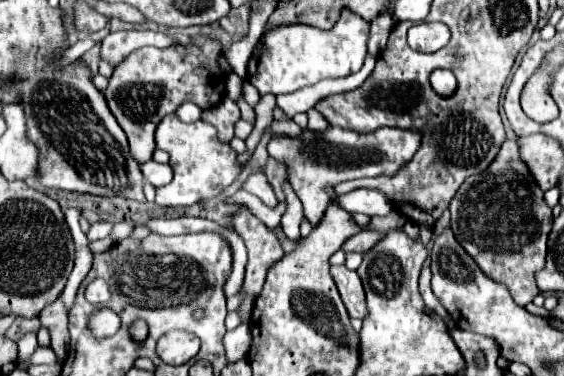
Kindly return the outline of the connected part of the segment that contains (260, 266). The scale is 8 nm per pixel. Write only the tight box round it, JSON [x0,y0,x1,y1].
[233,208,284,318]

